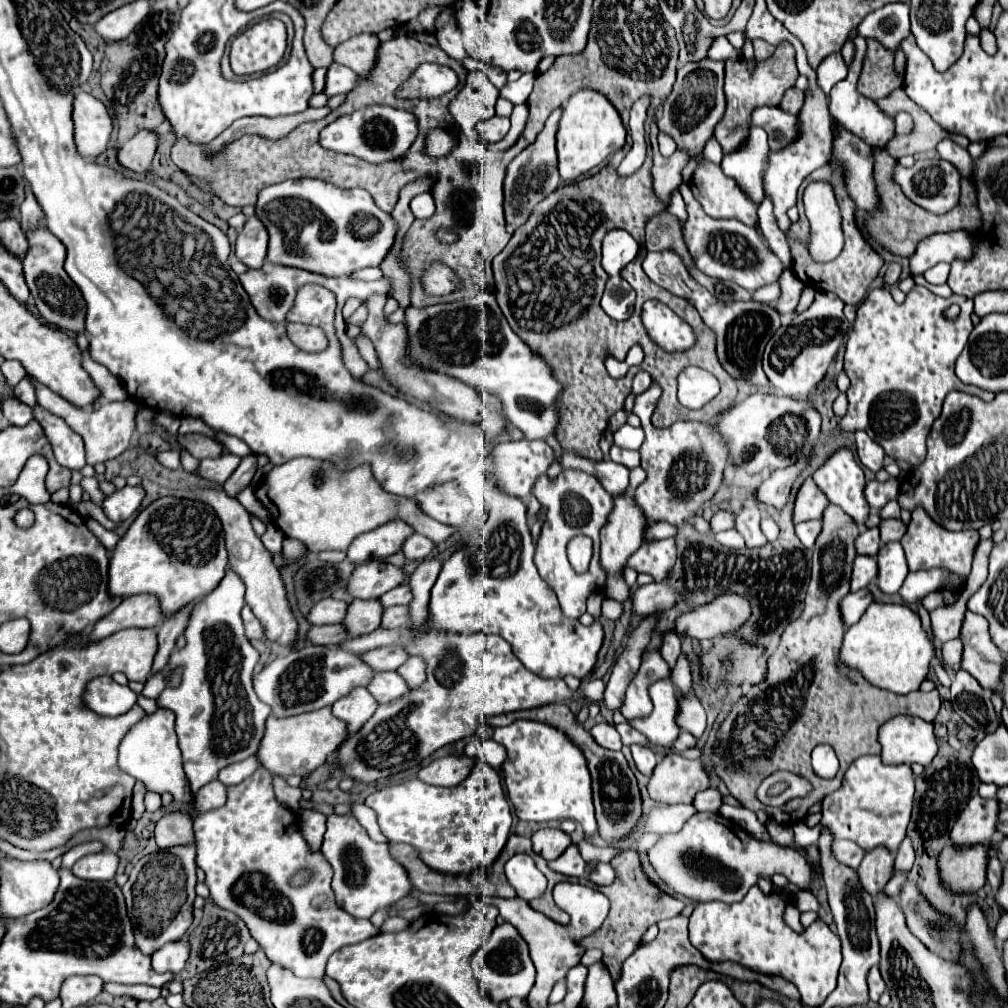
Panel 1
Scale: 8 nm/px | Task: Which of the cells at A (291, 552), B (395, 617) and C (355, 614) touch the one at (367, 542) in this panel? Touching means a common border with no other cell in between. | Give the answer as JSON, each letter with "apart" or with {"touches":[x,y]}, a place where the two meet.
{"A":"apart","B":"apart","C":"apart"}

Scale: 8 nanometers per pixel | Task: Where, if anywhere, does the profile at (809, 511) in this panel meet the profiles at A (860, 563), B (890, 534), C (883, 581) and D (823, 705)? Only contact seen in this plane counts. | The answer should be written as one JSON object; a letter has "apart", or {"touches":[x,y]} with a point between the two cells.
{"A":"apart","B":"apart","C":"apart","D":{"touches":[823,511]}}

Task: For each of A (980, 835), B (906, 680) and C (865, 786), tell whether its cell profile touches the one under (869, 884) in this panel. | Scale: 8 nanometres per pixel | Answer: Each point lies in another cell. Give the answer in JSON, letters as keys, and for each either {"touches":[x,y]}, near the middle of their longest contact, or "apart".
{"A":"apart","B":"apart","C":{"touches":[881,846]}}

